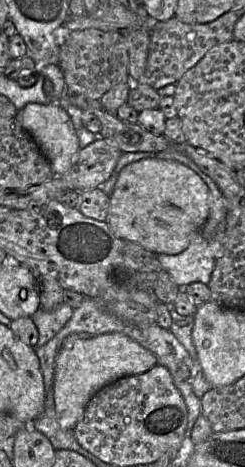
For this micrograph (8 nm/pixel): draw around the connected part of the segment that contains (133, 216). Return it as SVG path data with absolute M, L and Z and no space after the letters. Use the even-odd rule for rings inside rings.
M144 158L126 165L119 172L110 195L106 222L119 239L134 242L154 254L176 255L201 232L209 214L209 188L195 171L175 160Z

